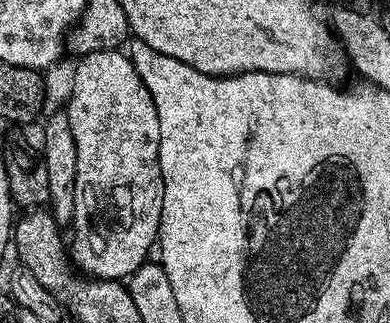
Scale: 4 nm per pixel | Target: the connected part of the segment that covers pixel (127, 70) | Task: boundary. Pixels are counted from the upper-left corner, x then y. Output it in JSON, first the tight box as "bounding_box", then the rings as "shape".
{"bounding_box":[66,48,164,280],"shape":[[[107,48],[101,52],[91,52],[88,56],[79,57],[76,69],[72,72],[72,93],[68,96],[66,111],[70,118],[70,130],[74,130],[74,142],[78,150],[78,178],[74,182],[74,214],[70,231],[70,260],[81,273],[98,280],[119,280],[132,275],[141,264],[149,259],[148,251],[153,251],[160,234],[162,218],[162,198],[164,197],[164,179],[160,173],[160,123],[158,110],[154,110],[154,102],[150,90],[146,90],[146,82],[138,74],[131,56],[120,50]]]}

